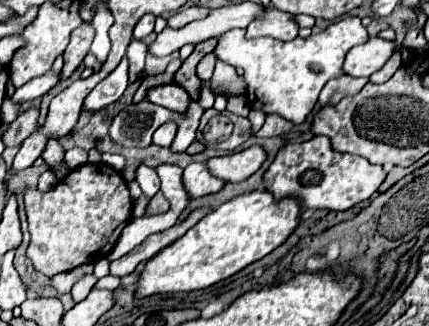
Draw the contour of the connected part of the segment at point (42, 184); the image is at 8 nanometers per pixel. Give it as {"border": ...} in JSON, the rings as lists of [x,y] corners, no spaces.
{"border":[[[48,169],[40,176],[40,180],[38,180],[38,190],[40,190],[40,192],[48,191],[57,183],[55,173],[53,173],[53,170]]]}

